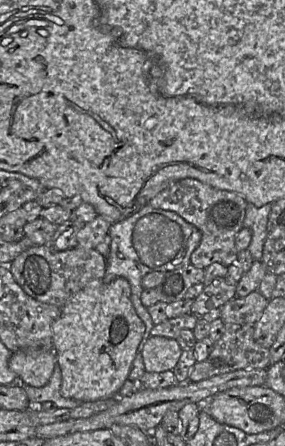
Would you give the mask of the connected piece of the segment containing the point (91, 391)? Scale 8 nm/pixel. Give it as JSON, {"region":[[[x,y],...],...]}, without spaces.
{"region":[[[118,277],[109,283],[93,280],[76,293],[61,308],[60,316],[51,326],[56,361],[61,370],[60,393],[63,397],[83,402],[114,397],[128,379],[138,346],[145,333],[145,325],[137,315],[127,279]]]}

